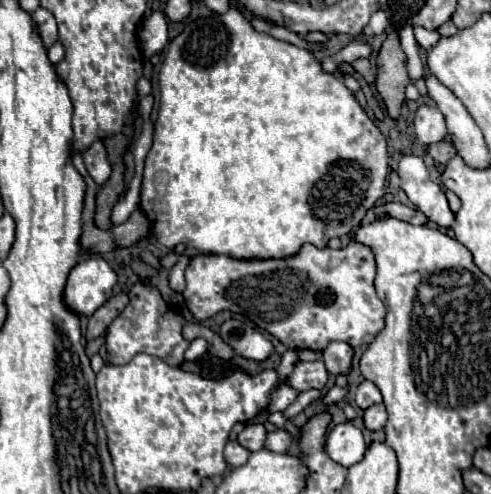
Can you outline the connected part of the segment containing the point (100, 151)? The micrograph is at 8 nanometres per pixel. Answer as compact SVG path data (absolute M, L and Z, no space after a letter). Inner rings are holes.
M96 140L86 152L84 152L84 164L86 164L86 170L90 174L90 178L102 186L106 184L106 180L110 178L112 174L112 168L108 164L108 154L106 154L106 148L100 140Z

